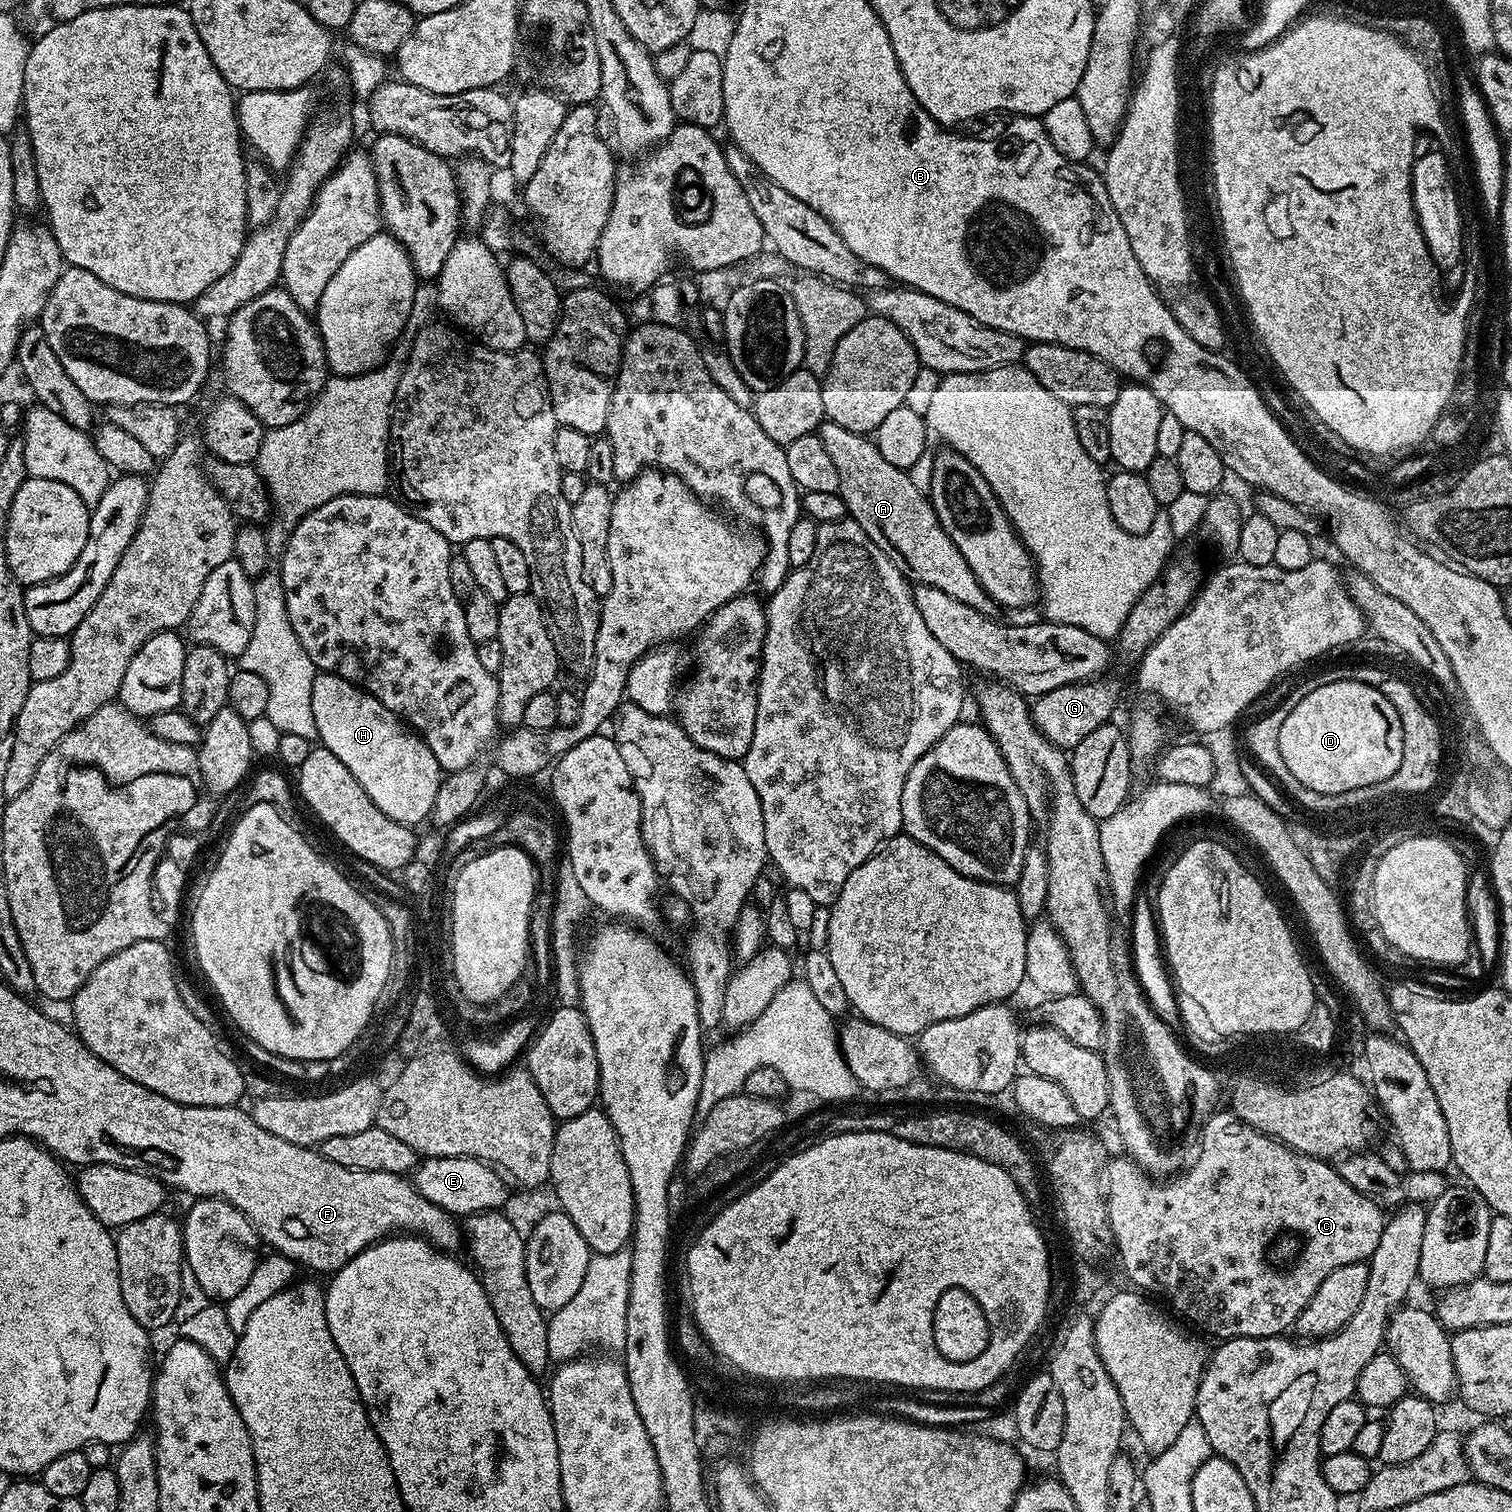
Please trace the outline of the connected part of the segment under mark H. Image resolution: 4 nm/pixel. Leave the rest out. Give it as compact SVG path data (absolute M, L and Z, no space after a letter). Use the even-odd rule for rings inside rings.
M317 675L314 690L312 691L312 705L314 706L314 722L318 726L319 743L328 748L330 754L334 754L334 758L338 758L338 762L342 762L342 766L346 766L346 770L350 770L350 774L354 774L354 778L358 778L358 786L362 786L362 790L366 790L366 794L370 794L370 802L374 802L374 806L378 806L378 810L382 810L382 814L386 814L386 818L390 818L398 824L417 826L416 824L422 823L423 820L427 821L431 817L434 798L438 798L438 786L442 779L442 769L438 758L434 758L434 754L426 746L426 742L420 739L415 731L409 730L399 716L395 716L393 712L386 710L386 706L382 706L382 702L378 702L378 698L374 698L369 692L364 691L363 687L351 684L341 676Z

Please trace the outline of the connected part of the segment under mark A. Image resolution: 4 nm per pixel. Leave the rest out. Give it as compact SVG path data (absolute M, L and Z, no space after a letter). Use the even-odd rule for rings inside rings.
M831 422L820 425L818 435L822 446L830 454L838 470L840 497L848 508L848 516L866 530L866 534L889 556L909 581L934 586L958 602L966 602L978 614L995 617L998 606L974 578L970 562L962 558L962 550L954 546L950 534L940 524L932 509L931 499L920 493L909 473L898 466L890 466L878 450L875 439L859 432L851 432Z

